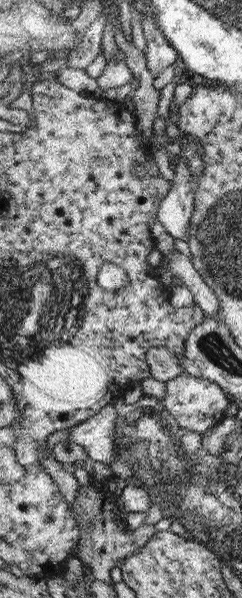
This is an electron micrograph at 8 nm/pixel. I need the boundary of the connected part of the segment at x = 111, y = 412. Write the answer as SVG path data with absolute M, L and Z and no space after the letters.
M114 401L102 407L88 420L70 429L68 440L84 447L90 459L104 464L117 459L115 442L117 409Z

